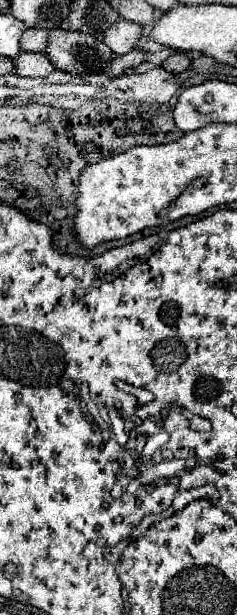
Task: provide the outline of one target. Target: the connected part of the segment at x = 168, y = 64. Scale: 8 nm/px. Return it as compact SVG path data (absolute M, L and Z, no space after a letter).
M172 53L172 55L162 63L162 67L168 69L168 71L172 71L172 73L186 71L188 65L190 65L190 59L188 59L186 53Z

